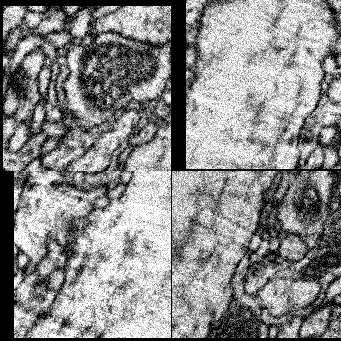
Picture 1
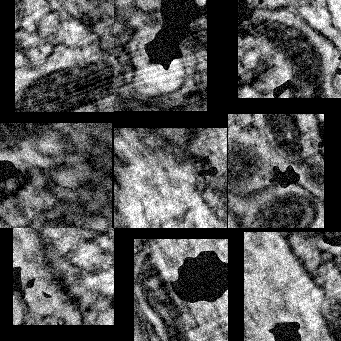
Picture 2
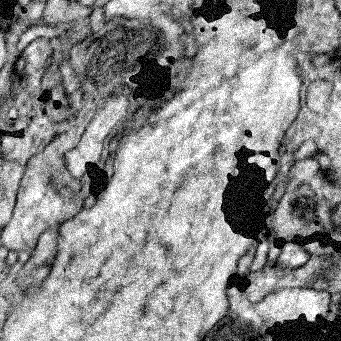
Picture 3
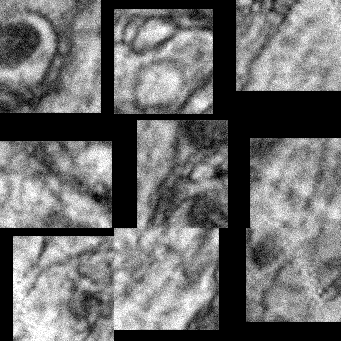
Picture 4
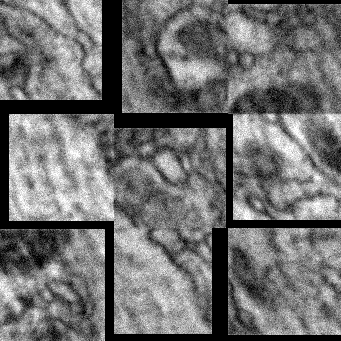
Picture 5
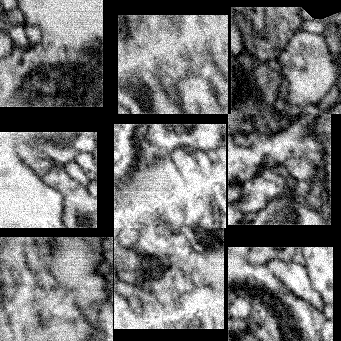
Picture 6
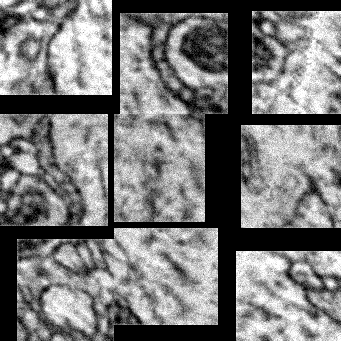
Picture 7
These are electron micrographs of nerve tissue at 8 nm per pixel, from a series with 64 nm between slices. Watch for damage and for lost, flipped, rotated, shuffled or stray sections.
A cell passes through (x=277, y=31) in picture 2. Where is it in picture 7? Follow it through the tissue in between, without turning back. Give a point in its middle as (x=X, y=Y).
(x=317, y=151)

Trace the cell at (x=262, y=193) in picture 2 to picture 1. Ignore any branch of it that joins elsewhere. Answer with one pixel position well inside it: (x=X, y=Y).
(x=50, y=204)

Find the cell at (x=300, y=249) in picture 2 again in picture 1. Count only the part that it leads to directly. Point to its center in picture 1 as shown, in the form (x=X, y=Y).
(x=56, y=260)

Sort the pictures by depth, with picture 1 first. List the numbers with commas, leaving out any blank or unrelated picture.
1, 3, 7, 4, 5, 6, 2

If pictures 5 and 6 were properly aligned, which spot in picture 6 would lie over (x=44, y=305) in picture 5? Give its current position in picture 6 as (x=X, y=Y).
(x=268, y=177)

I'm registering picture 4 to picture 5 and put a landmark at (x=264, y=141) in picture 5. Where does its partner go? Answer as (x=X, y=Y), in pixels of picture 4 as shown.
(x=325, y=231)

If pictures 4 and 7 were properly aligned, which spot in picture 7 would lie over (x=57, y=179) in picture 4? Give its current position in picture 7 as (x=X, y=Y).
(x=59, y=12)

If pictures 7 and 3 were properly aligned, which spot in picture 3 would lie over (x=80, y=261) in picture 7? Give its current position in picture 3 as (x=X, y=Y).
(x=278, y=263)

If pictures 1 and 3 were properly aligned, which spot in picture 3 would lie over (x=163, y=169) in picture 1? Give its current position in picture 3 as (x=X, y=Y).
(x=152, y=156)

